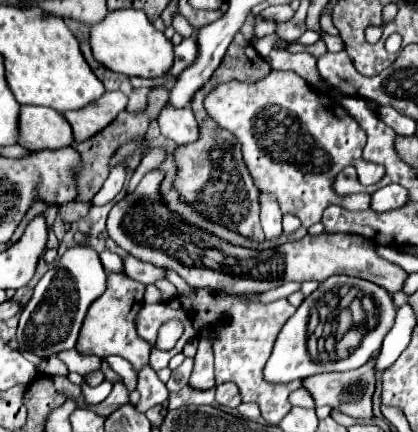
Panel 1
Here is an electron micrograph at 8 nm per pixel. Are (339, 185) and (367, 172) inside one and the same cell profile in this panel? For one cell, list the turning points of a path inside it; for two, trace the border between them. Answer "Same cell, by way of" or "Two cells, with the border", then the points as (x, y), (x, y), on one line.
Two cells, with the border (354, 165), (356, 166), (358, 172), (358, 179), (360, 180), (360, 183), (363, 183), (367, 186), (373, 184)

